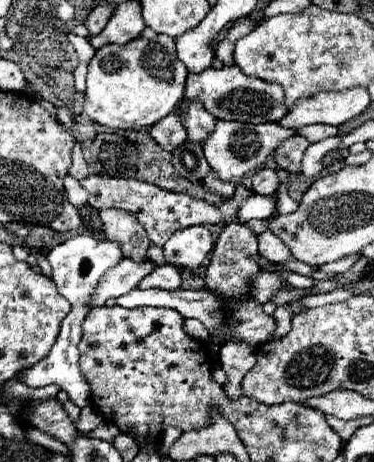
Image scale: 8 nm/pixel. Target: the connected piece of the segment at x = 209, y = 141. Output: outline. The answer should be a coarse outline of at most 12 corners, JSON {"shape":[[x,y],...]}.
{"shape":[[217,120],[203,140],[209,166],[237,184],[235,208],[251,194],[243,174],[295,130],[277,122]]}

